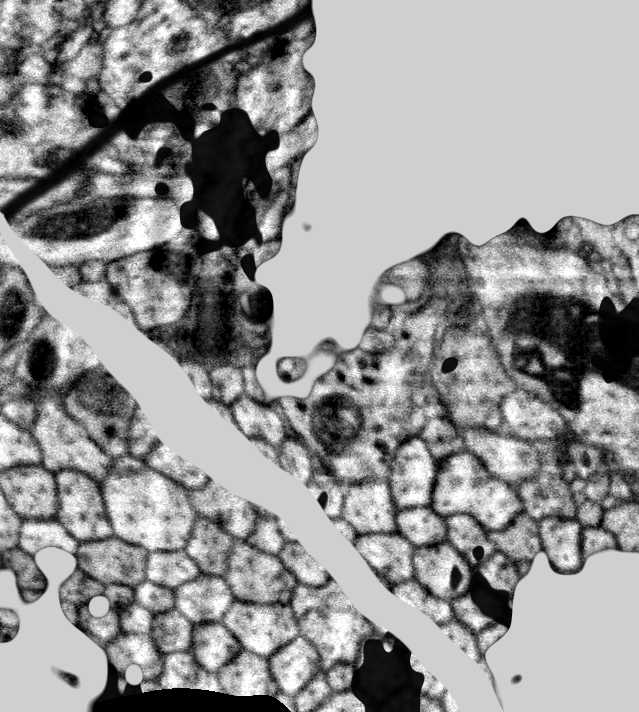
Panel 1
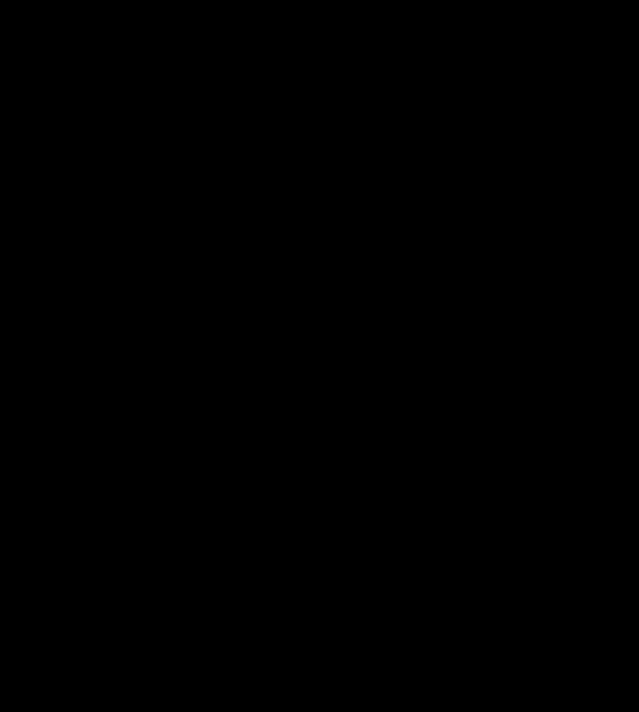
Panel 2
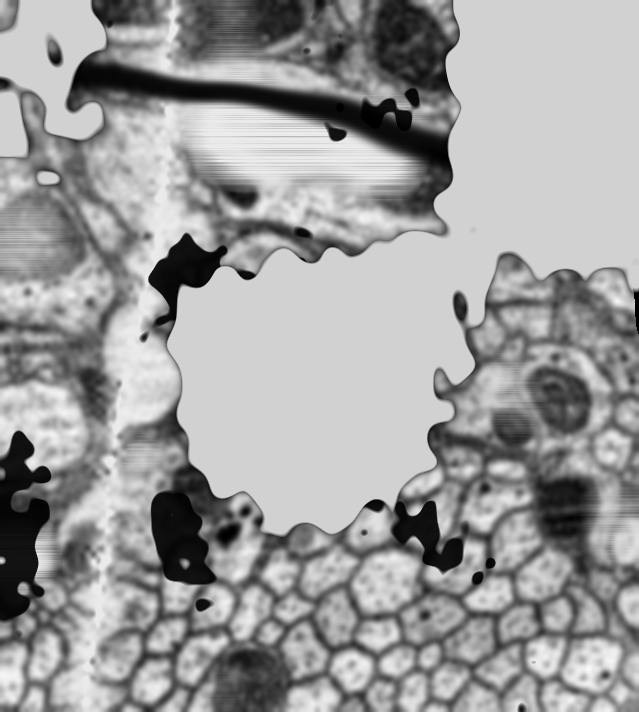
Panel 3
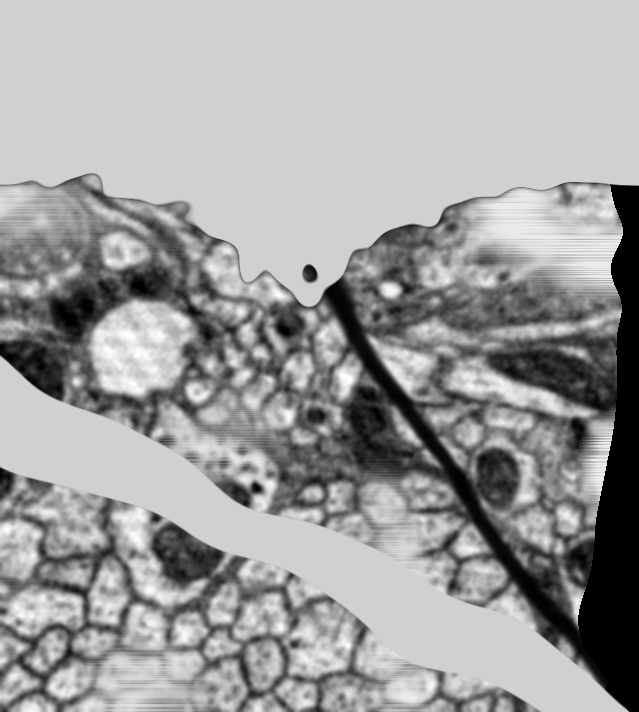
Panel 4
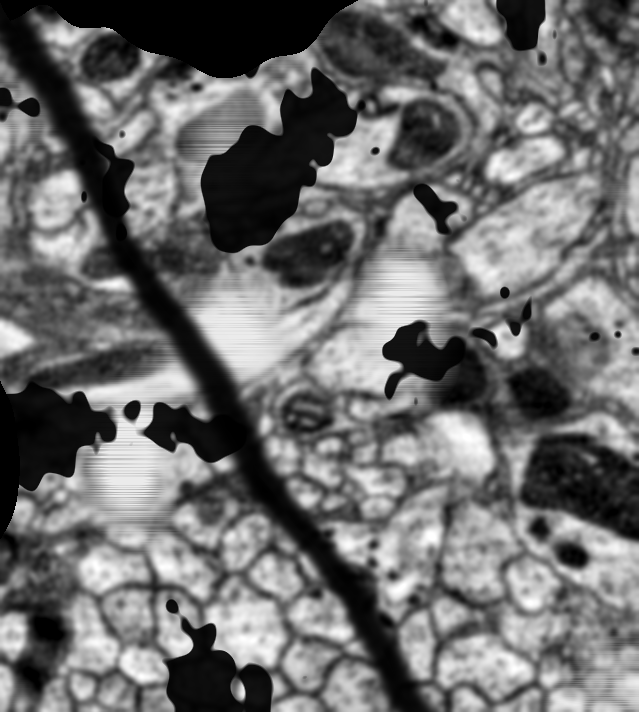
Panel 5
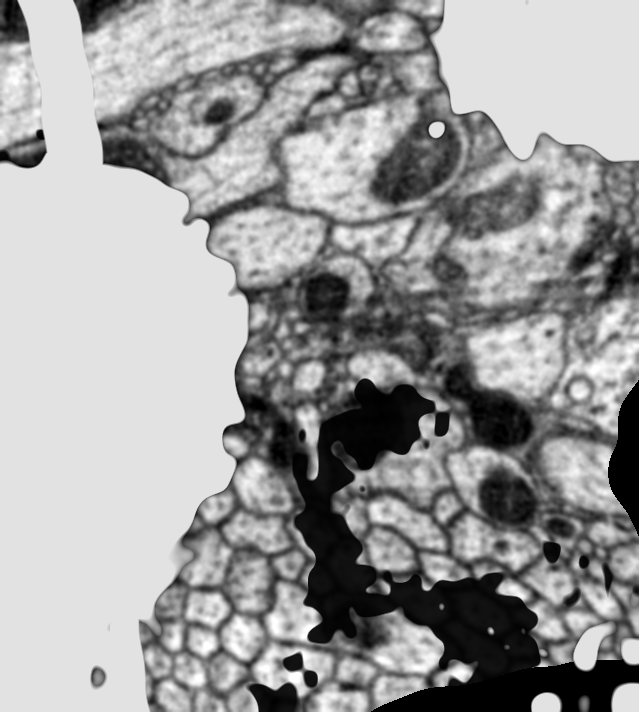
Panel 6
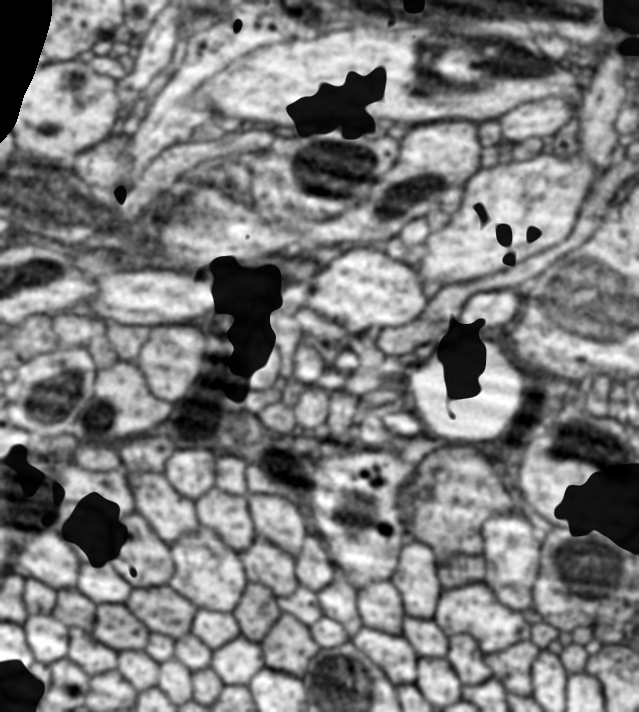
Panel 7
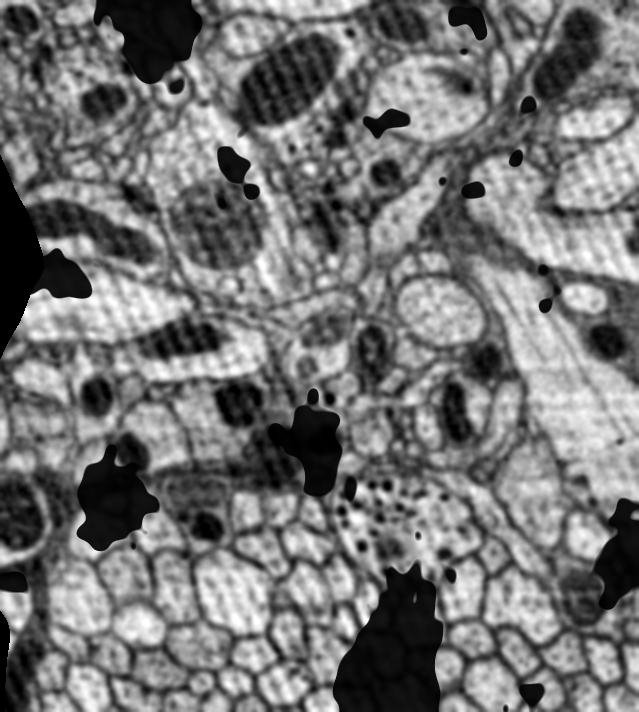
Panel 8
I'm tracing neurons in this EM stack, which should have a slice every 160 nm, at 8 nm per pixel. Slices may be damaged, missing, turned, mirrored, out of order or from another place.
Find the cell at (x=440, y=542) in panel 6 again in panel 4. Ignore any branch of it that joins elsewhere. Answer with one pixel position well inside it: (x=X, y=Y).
(x=106, y=596)

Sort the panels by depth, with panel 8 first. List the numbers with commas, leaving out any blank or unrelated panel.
8, 1, 5, 4, 7, 3, 6

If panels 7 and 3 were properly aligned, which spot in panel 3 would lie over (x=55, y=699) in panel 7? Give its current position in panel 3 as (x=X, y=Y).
(x=536, y=707)

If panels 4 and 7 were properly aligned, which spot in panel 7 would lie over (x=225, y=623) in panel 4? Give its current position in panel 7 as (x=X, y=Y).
(x=300, y=575)

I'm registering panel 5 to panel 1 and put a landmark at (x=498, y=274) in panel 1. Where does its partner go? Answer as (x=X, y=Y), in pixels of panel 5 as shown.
(x=520, y=434)

